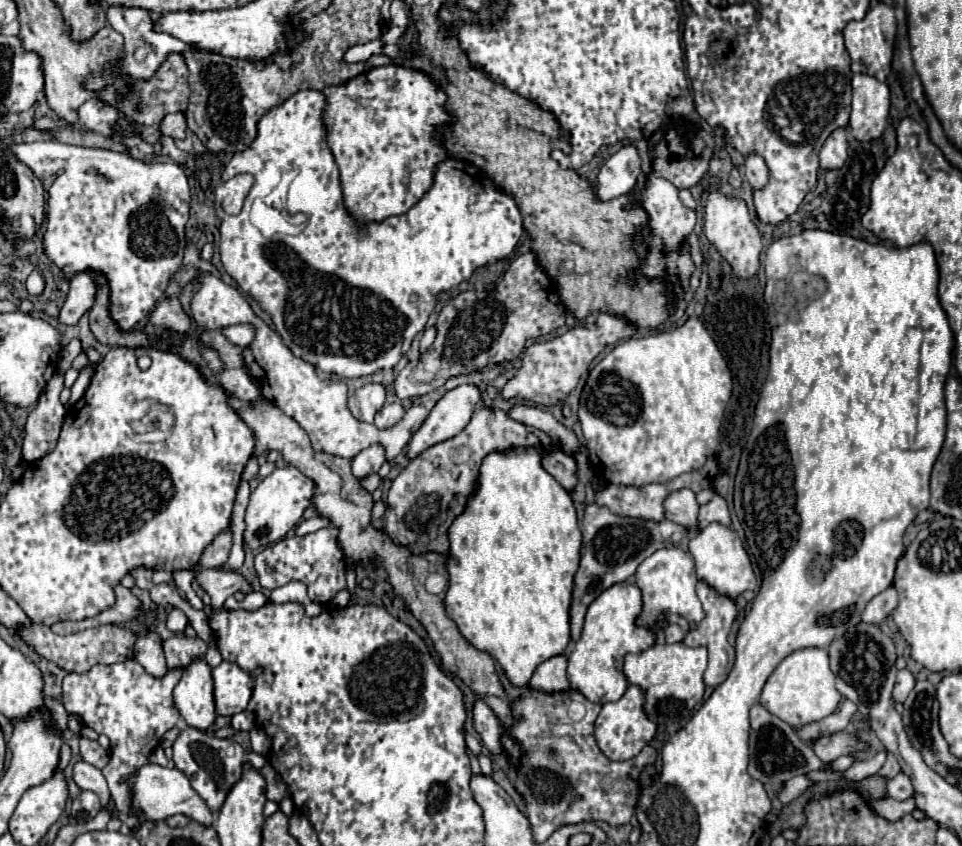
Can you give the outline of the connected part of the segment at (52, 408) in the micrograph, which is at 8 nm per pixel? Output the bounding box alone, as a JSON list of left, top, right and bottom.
[22,373,68,463]

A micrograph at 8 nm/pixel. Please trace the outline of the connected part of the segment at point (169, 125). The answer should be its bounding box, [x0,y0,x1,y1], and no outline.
[160,113,186,139]

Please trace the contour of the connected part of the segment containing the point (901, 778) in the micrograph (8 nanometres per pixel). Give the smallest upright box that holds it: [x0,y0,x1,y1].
[886,773,914,801]

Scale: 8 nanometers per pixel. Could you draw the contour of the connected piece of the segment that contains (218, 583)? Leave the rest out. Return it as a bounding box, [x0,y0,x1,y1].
[190,567,252,611]

